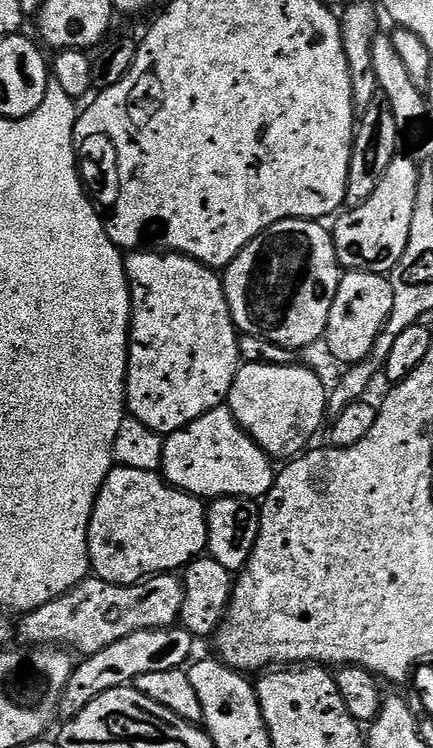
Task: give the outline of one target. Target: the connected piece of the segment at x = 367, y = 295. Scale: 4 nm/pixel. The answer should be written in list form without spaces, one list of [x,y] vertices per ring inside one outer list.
[[[345,271],[340,278],[338,294],[334,294],[334,306],[330,306],[330,322],[324,331],[323,343],[328,344],[329,354],[341,360],[344,366],[365,360],[384,330],[390,318],[390,310],[394,310],[394,290],[387,275]]]

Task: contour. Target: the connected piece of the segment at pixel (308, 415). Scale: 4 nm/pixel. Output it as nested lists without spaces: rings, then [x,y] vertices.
[[[296,362],[290,364],[241,363],[234,378],[234,386],[230,386],[230,394],[226,401],[226,407],[232,411],[236,421],[244,427],[253,442],[267,456],[273,458],[279,458],[279,456],[295,458],[301,455],[313,443],[313,441],[311,442],[312,435],[320,427],[323,429],[326,424],[329,389],[327,387],[324,389],[318,373],[311,372],[308,368],[299,368],[298,364]]]

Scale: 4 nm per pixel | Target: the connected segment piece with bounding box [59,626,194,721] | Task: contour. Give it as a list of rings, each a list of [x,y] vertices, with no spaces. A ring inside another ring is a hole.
[[[179,626],[138,630],[134,634],[126,634],[126,638],[118,638],[118,642],[106,646],[106,650],[98,650],[98,654],[83,657],[73,667],[70,682],[66,682],[66,690],[60,699],[59,715],[65,721],[70,721],[79,712],[86,710],[86,706],[90,706],[94,698],[106,694],[106,690],[135,685],[142,674],[184,668],[193,659],[192,644],[194,637]]]

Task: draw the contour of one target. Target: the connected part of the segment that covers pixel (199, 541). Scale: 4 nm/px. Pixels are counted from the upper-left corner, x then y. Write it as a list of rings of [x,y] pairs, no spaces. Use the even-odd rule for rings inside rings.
[[[116,466],[102,482],[88,527],[88,553],[95,579],[138,584],[150,576],[183,569],[203,557],[207,547],[205,501],[169,486],[160,472]]]

